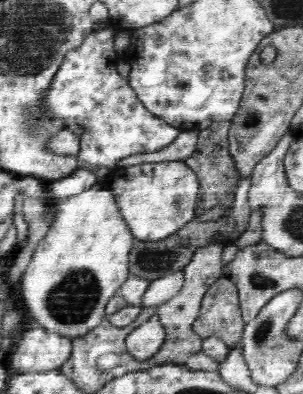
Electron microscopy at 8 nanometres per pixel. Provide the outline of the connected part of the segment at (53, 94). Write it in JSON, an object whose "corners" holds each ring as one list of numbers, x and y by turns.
{"corners":[[108,20,104,21,99,30,85,35,85,40,80,47,69,51,56,72,55,79,51,83,50,91,46,93,46,110,58,114,66,123,65,129,76,134,79,139,78,157,82,162,81,167,116,169,117,163,136,153,148,153,158,151,162,147,170,145,181,132,176,125,169,124,160,116,148,111,135,94,134,88,127,78,119,74,117,63,120,60,114,51,115,34,117,29]]}

